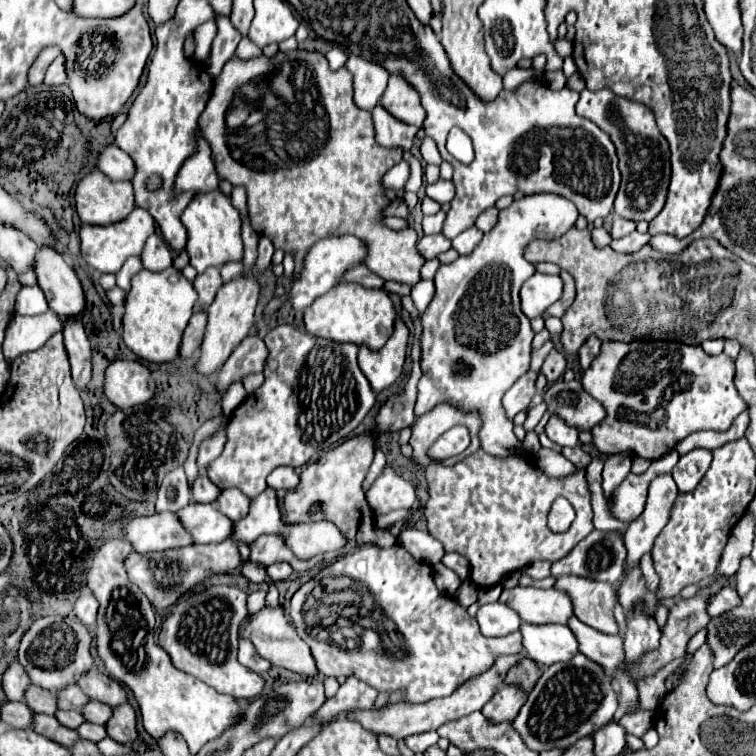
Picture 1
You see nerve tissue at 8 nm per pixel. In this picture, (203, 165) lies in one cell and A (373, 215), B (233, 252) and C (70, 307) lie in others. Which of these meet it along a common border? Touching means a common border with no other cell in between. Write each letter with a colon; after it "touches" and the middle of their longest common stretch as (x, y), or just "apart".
A: touches (211, 151)
B: touches (206, 191)
C: apart

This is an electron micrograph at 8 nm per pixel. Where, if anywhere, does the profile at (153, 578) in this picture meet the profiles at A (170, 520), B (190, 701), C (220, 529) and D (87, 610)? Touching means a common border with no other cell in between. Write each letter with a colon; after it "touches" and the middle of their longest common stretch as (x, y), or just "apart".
A: touches (163, 550)
B: touches (135, 583)
C: touches (212, 543)
D: apart

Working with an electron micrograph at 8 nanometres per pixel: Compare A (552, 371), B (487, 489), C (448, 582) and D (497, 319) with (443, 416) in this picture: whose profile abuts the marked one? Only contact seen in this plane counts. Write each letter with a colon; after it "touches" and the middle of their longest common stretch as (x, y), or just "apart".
A: apart
B: touches (459, 460)
C: apart
D: touches (464, 410)

